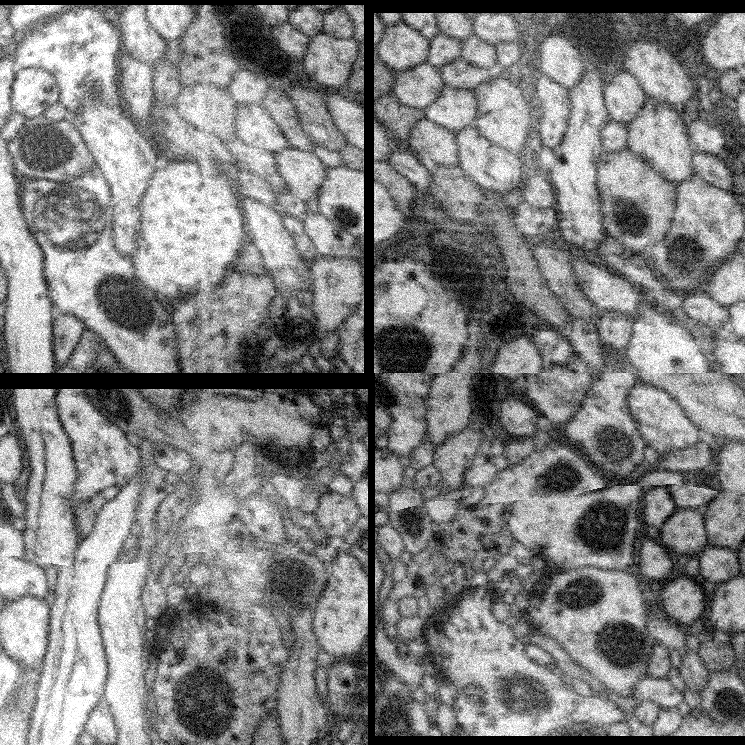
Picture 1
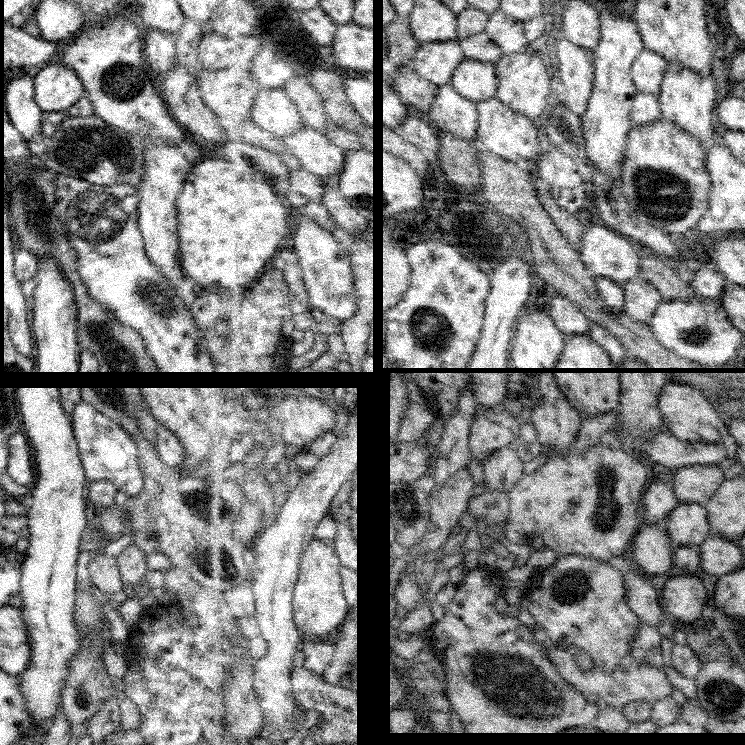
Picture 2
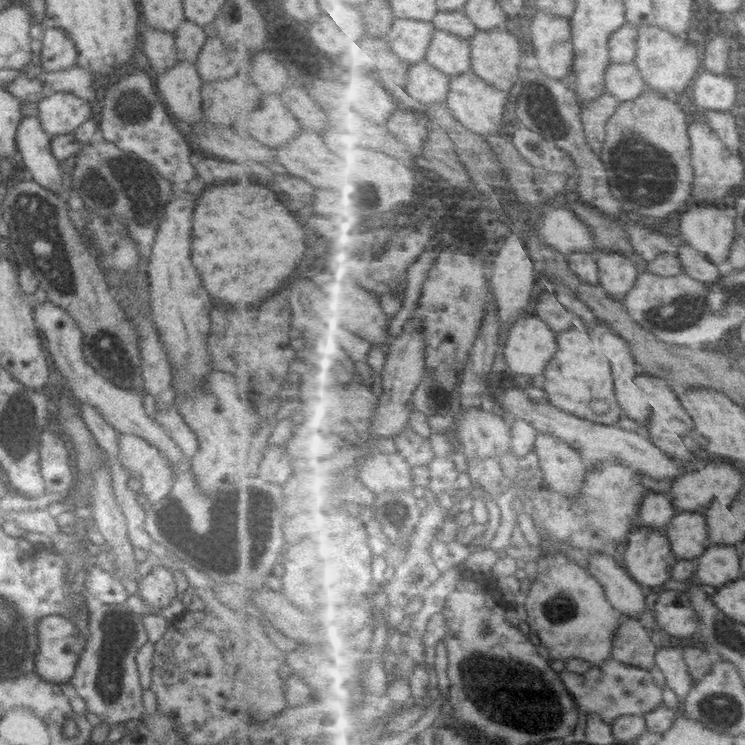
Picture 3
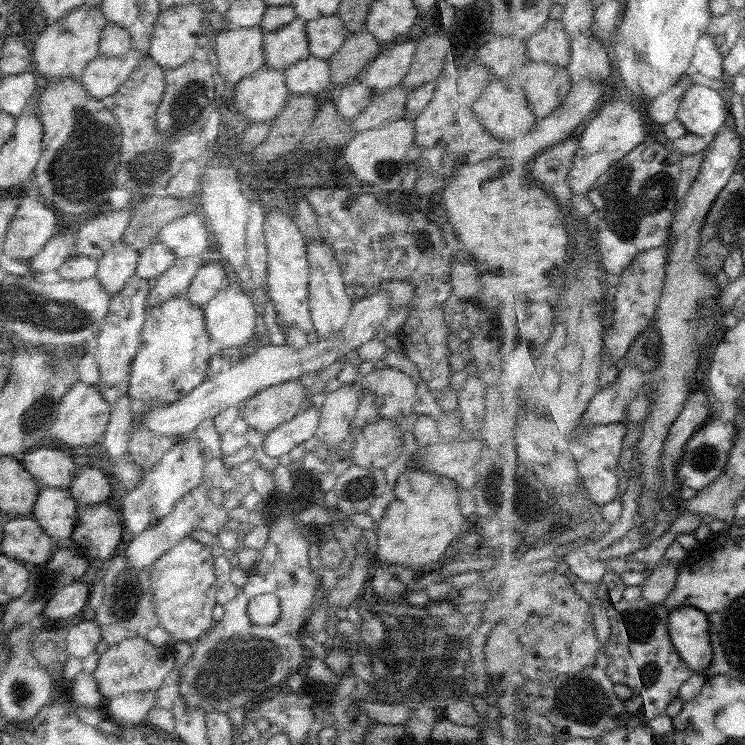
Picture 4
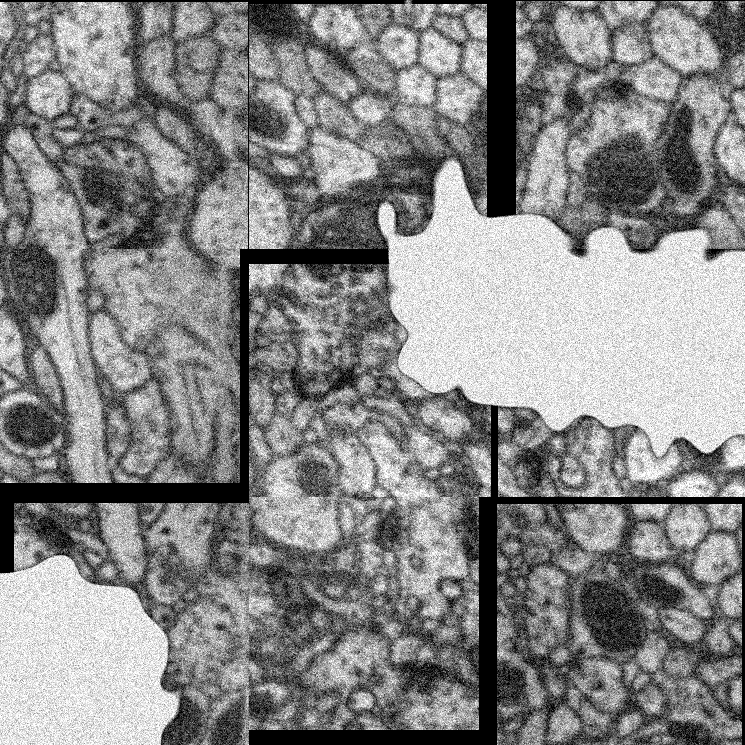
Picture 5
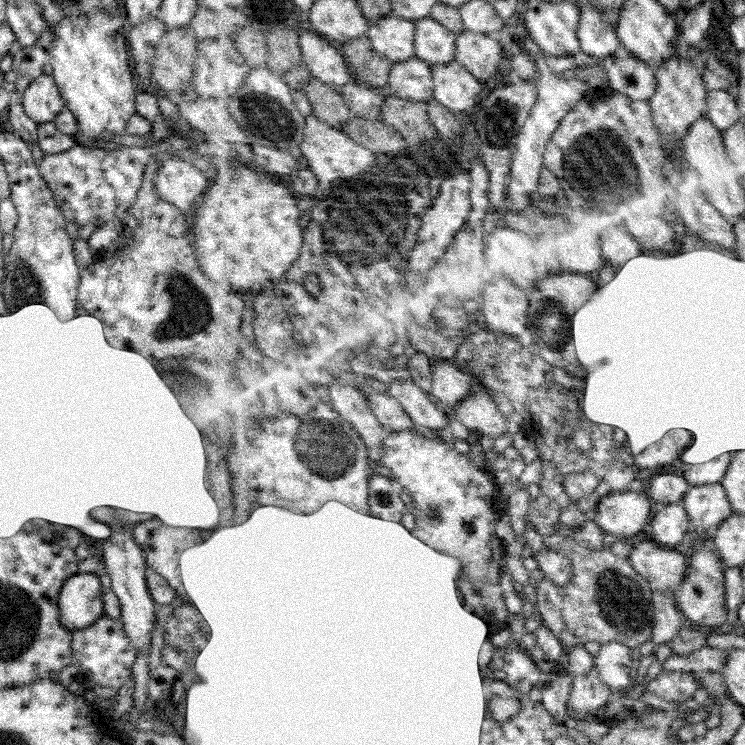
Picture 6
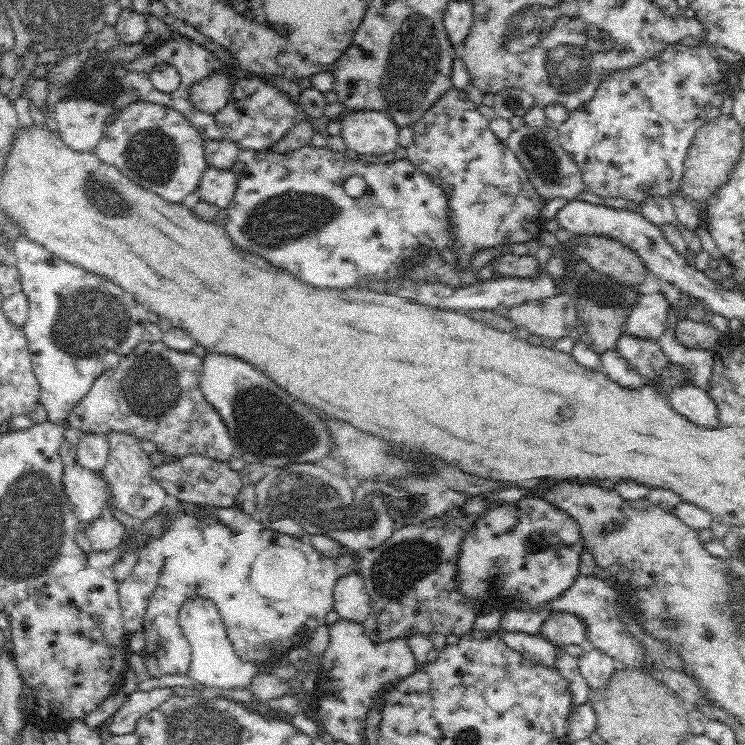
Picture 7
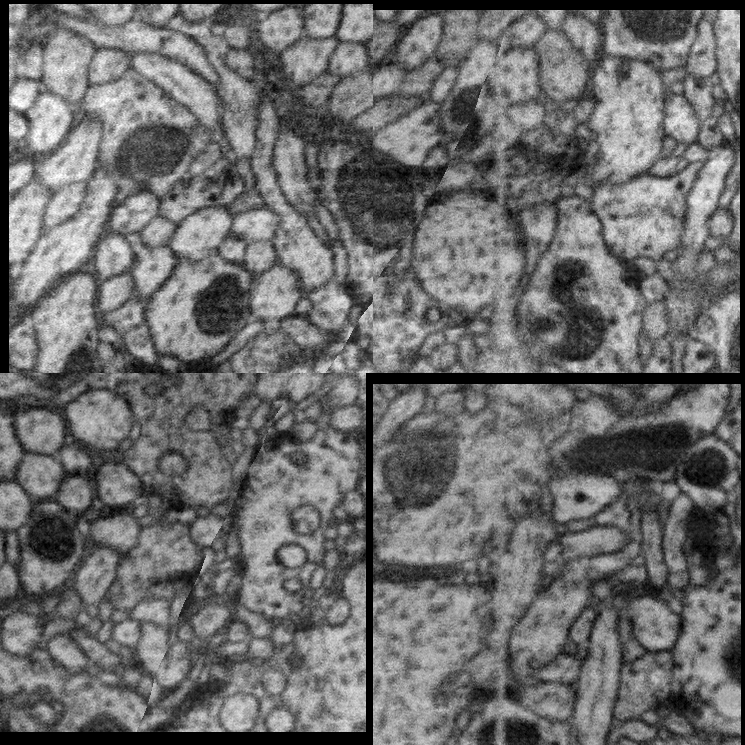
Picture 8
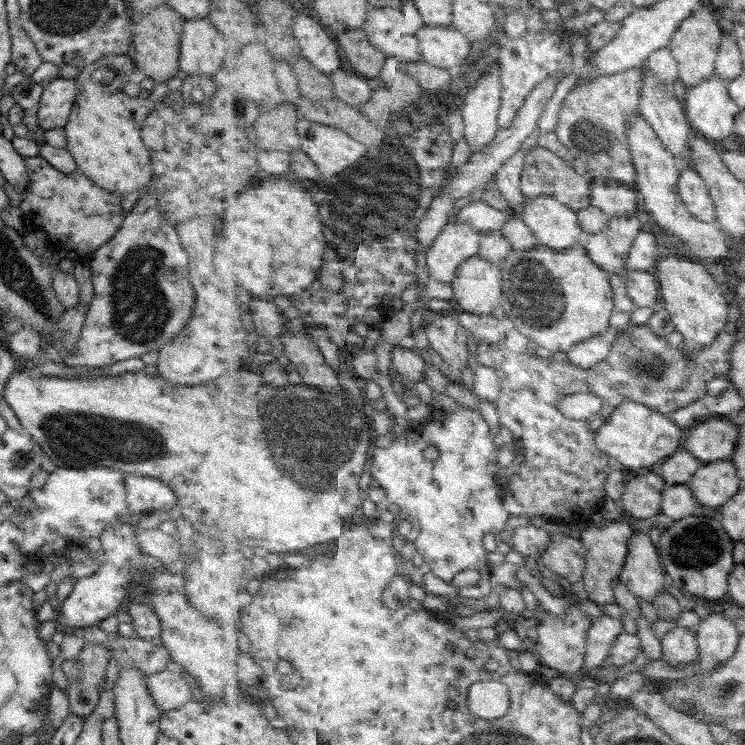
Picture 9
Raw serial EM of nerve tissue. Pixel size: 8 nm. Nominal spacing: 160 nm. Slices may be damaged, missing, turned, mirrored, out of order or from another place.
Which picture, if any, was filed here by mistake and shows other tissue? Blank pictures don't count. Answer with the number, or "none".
7

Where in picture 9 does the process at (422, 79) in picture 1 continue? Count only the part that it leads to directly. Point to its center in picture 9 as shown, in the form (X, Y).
(392, 32)

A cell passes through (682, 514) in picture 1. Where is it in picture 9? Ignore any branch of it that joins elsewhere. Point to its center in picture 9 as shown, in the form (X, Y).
(715, 484)

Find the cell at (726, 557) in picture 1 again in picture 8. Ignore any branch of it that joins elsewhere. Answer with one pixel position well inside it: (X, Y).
(6, 506)

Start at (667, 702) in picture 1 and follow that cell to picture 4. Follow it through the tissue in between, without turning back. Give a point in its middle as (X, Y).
(134, 665)

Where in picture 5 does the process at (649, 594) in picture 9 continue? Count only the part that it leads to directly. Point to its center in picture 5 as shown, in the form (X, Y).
(655, 650)

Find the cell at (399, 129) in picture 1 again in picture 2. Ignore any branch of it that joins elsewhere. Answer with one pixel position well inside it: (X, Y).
(419, 92)

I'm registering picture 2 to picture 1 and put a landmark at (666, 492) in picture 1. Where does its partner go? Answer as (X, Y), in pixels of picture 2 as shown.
(663, 490)

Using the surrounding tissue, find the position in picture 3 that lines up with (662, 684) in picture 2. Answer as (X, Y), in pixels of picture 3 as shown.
(655, 699)

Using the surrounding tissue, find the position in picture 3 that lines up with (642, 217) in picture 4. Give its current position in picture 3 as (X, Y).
(117, 222)

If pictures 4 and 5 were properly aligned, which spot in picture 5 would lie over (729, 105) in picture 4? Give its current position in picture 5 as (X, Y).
(19, 91)

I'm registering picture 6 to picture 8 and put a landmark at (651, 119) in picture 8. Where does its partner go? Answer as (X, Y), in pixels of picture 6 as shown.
(71, 100)

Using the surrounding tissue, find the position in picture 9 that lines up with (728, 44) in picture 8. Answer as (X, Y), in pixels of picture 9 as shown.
(1, 32)

